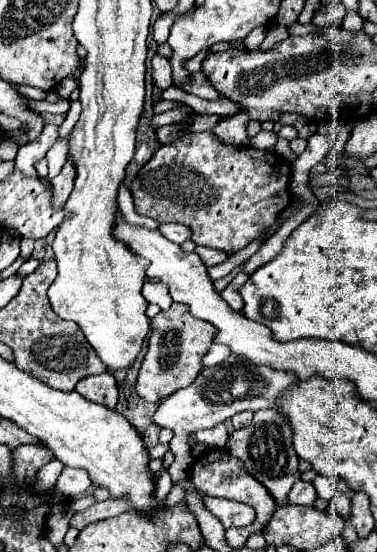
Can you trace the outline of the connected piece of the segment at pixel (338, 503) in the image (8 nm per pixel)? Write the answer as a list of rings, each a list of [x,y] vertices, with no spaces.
[[[336,491],[334,497],[328,501],[328,513],[336,513],[336,515],[348,519],[348,513],[350,513],[350,499],[348,499],[342,491]]]

